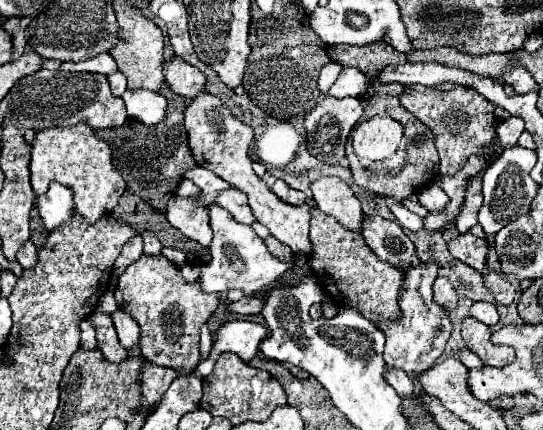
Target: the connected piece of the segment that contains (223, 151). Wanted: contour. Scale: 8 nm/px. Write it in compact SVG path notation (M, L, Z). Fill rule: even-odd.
M201 93L195 97L189 107L185 109L185 129L189 137L189 147L193 151L193 157L199 167L205 167L213 173L217 173L221 179L231 183L235 189L247 195L249 207L257 221L265 225L273 237L277 237L281 243L289 245L297 255L309 255L313 251L313 243L309 241L309 203L303 203L299 207L281 201L267 183L257 177L253 171L253 159L251 159L251 147L255 141L253 127L241 123L237 117L233 117L223 103L207 93Z

